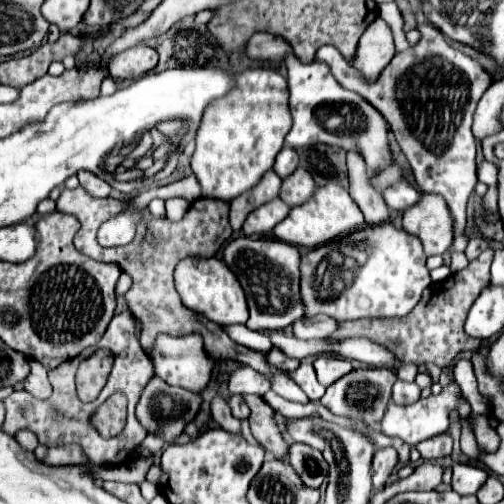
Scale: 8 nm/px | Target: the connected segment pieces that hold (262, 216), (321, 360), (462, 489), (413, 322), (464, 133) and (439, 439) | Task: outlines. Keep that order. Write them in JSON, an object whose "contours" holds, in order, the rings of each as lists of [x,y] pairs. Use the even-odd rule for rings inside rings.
{"contours":[[[[269,201],[267,205],[261,205],[259,209],[251,211],[249,217],[243,223],[243,233],[253,235],[253,233],[269,233],[279,221],[283,221],[289,213],[289,207],[281,201]]],[[[321,353],[317,359],[315,359],[315,371],[317,371],[317,379],[323,387],[329,387],[331,383],[335,383],[337,379],[341,379],[343,375],[347,375],[353,367],[347,359],[343,357],[335,357],[335,355],[327,355],[327,353]]],[[[455,463],[455,465],[453,465],[451,487],[453,487],[459,495],[475,495],[477,489],[481,489],[481,485],[487,481],[487,477],[489,477],[489,473],[487,473],[481,465]]],[[[485,249],[463,271],[449,275],[441,283],[431,283],[425,289],[421,301],[415,305],[415,309],[409,315],[399,317],[399,319],[397,317],[393,319],[375,317],[375,319],[341,321],[339,329],[335,329],[335,333],[327,337],[325,341],[337,343],[337,341],[345,341],[347,337],[367,337],[369,341],[375,341],[391,349],[391,353],[395,353],[395,359],[399,361],[411,361],[415,365],[435,363],[439,367],[447,367],[453,363],[453,359],[459,353],[467,353],[467,351],[471,353],[481,345],[481,339],[467,337],[463,325],[465,325],[469,307],[475,303],[481,289],[489,285],[491,281],[491,273],[489,273],[491,261],[493,261],[493,249]]],[[[421,23],[417,29],[421,33],[419,43],[407,51],[395,53],[387,69],[383,69],[383,75],[375,81],[367,81],[357,73],[331,45],[321,47],[315,61],[325,61],[345,89],[359,93],[381,111],[413,169],[417,187],[425,193],[439,193],[445,197],[455,219],[455,235],[463,235],[467,221],[465,207],[477,185],[477,143],[471,133],[473,113],[477,101],[491,85],[491,77],[477,61],[455,51],[433,25]]],[[[443,433],[443,435],[437,435],[433,439],[427,439],[427,441],[419,443],[417,451],[421,453],[421,457],[425,461],[429,461],[429,459],[441,459],[441,457],[447,457],[451,453],[451,445],[453,445],[451,435]]]]}

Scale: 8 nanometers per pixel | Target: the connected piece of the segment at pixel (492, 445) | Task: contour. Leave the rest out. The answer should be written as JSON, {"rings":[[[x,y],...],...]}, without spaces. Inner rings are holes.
{"rings":[[[471,413],[471,423],[473,423],[473,433],[475,439],[479,443],[479,447],[483,451],[493,451],[499,447],[499,435],[495,433],[495,429],[489,425],[489,417],[487,415],[479,415],[479,413]]]}

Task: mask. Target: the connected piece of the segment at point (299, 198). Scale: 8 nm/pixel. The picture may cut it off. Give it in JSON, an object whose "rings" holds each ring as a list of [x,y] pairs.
{"rings":[[[299,167],[299,169],[295,169],[295,173],[291,173],[291,177],[283,179],[279,197],[289,207],[297,207],[297,205],[303,205],[313,195],[313,191],[315,191],[315,181],[313,181],[311,173],[307,173],[303,167]]]}

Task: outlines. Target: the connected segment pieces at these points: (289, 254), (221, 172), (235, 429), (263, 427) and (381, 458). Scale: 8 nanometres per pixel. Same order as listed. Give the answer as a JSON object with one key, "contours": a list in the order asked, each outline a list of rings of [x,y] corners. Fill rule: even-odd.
{"contours":[[[[239,237],[231,241],[223,251],[223,261],[237,275],[249,305],[249,321],[245,323],[253,331],[275,331],[293,325],[305,315],[299,293],[299,263],[301,255],[295,245],[287,245],[271,239]]],[[[245,69],[235,77],[235,89],[221,97],[219,101],[211,101],[205,111],[197,131],[197,147],[191,157],[191,169],[197,175],[203,197],[231,201],[241,193],[255,187],[265,171],[273,167],[277,153],[283,147],[285,135],[291,129],[291,111],[289,111],[289,89],[287,79],[281,77],[273,69]]],[[[215,395],[213,401],[211,401],[211,415],[213,419],[229,433],[241,433],[239,429],[239,419],[235,419],[231,415],[231,409],[229,409],[229,403],[223,395]]],[[[247,395],[245,399],[251,407],[249,423],[251,423],[253,437],[275,459],[285,459],[289,453],[289,445],[285,443],[281,429],[273,421],[273,409],[265,401],[261,401],[259,395]]],[[[385,447],[385,449],[377,449],[373,455],[373,487],[381,489],[385,487],[393,467],[399,463],[399,455],[393,447]]]]}

